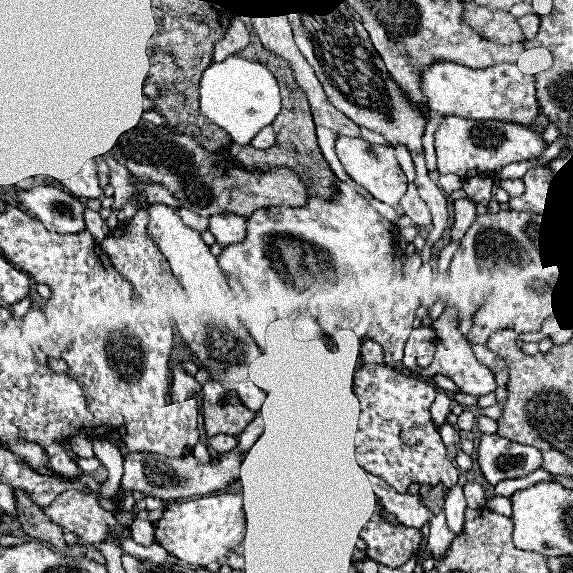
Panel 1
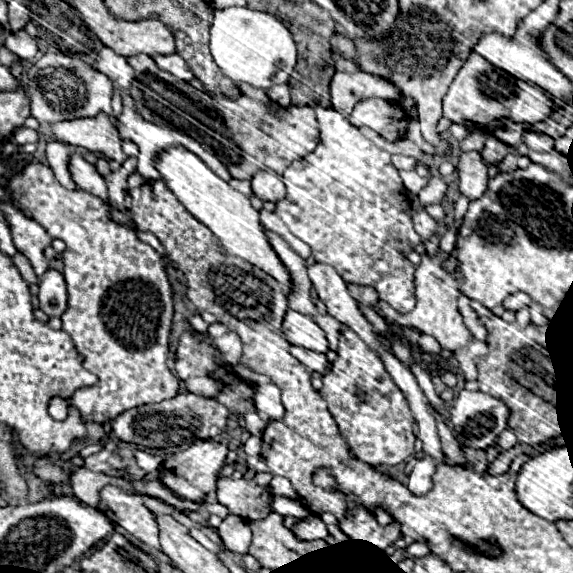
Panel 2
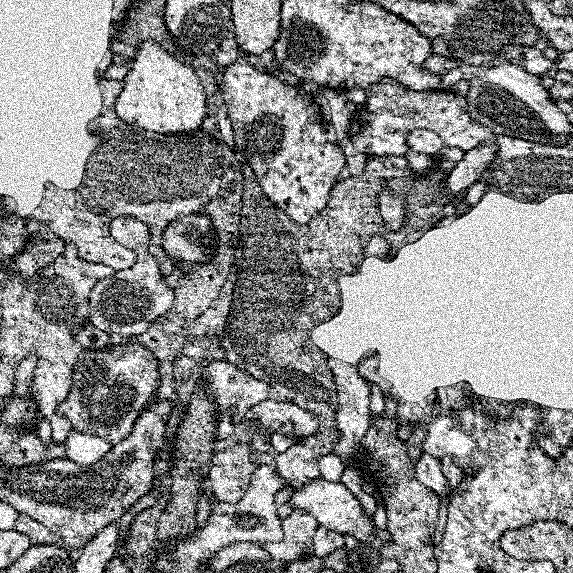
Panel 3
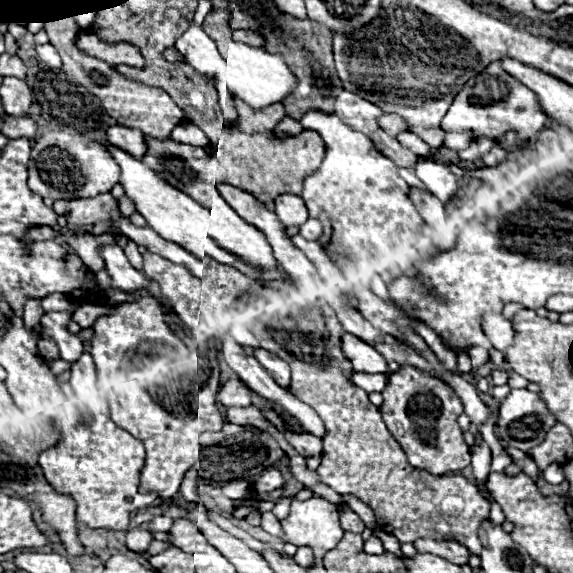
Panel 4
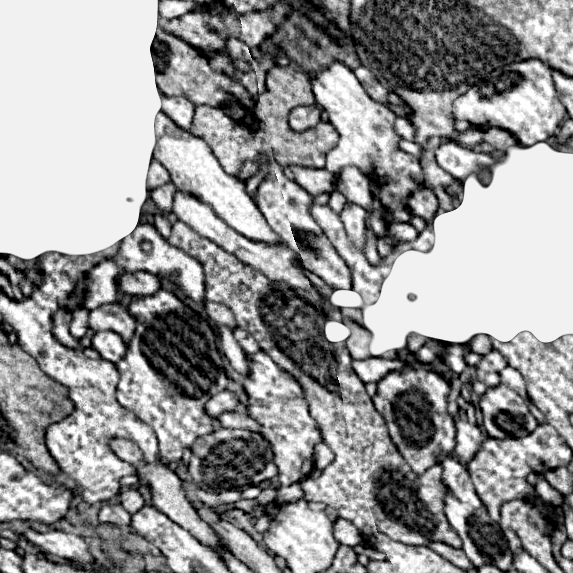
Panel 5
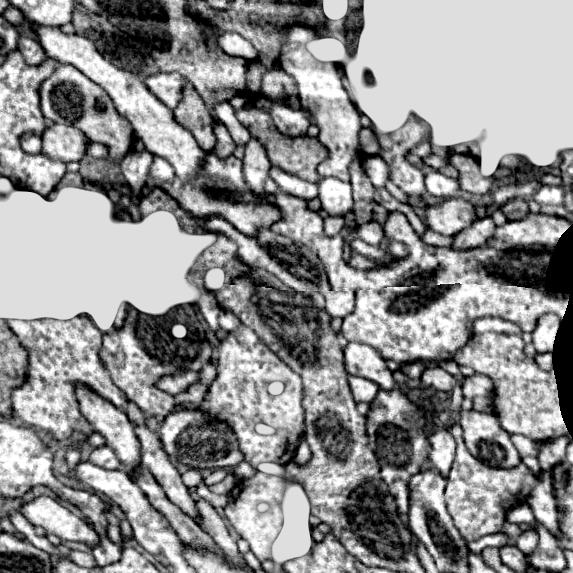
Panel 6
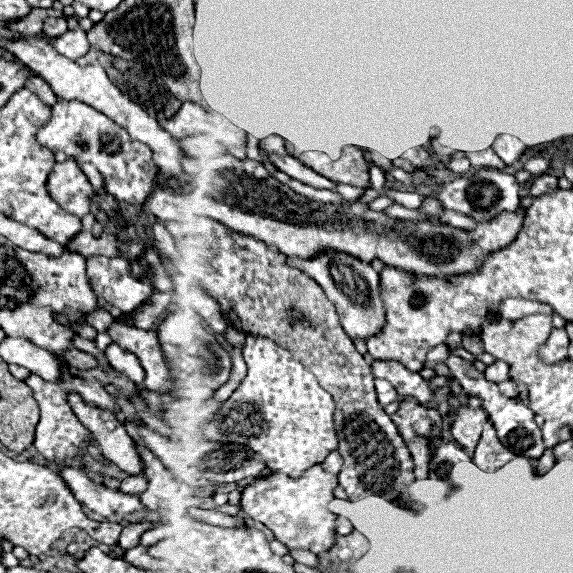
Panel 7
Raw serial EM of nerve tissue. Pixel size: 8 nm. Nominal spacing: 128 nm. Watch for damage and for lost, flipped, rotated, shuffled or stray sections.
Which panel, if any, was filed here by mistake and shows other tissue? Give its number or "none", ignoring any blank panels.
3

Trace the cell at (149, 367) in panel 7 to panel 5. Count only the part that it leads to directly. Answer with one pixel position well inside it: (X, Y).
(109, 316)

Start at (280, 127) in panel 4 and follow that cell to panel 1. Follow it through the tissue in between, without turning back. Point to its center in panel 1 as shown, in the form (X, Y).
(264, 139)

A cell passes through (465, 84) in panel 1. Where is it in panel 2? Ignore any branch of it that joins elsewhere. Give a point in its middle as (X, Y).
(521, 55)

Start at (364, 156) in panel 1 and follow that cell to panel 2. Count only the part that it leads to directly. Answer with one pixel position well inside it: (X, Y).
(386, 118)

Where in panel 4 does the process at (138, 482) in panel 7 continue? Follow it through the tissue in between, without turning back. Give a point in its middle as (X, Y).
(139, 540)

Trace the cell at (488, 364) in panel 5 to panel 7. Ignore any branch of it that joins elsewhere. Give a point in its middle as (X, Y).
(498, 372)

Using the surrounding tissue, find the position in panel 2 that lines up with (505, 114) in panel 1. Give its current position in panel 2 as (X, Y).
(530, 61)

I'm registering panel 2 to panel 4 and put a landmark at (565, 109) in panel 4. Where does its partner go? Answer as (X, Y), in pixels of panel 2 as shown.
(555, 115)

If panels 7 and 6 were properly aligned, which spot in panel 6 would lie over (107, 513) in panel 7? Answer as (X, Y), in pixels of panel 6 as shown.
(78, 481)

